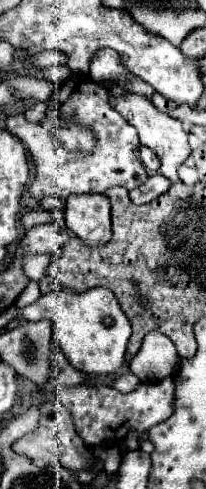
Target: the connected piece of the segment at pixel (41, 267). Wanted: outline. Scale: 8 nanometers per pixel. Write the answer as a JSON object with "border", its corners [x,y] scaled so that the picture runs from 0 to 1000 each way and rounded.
{"border":[[[146,517],[146,521],[107,526],[107,546],[117,546],[117,558],[136,562],[136,571],[194,575],[223,562],[233,542],[243,542],[243,526],[214,517],[175,517],[175,521]]]}

